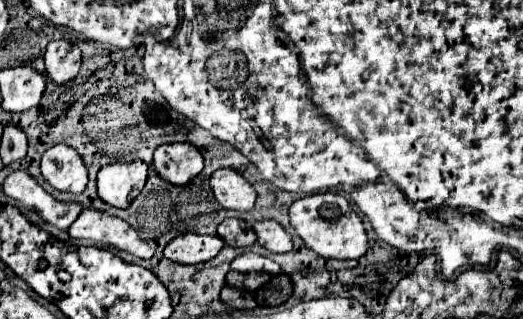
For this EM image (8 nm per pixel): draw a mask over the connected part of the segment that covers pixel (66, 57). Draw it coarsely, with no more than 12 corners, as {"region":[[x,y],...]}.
{"region":[[67,38],[49,42],[47,78],[73,80],[81,68],[79,46]]}

